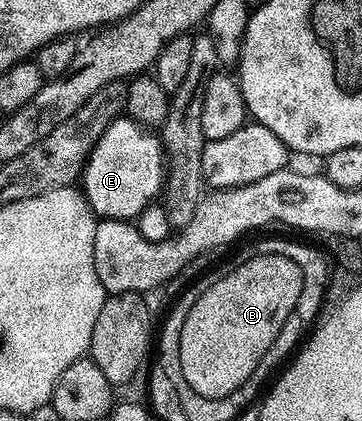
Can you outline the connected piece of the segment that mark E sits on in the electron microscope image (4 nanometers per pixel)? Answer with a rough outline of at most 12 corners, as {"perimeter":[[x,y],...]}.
{"perimeter":[[122,117],[79,183],[94,215],[133,221],[162,194],[167,155]]}

